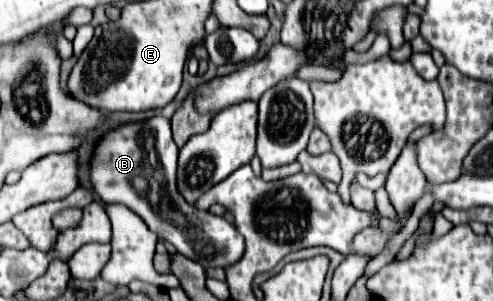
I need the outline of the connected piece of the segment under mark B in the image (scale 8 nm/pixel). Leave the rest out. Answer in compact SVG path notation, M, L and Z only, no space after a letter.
M165 117L131 121L109 129L97 139L91 161L89 181L103 203L123 203L135 211L147 227L167 239L181 255L197 261L201 267L229 267L245 253L245 239L227 219L185 203L177 191L177 155L179 149L171 137L171 125Z

